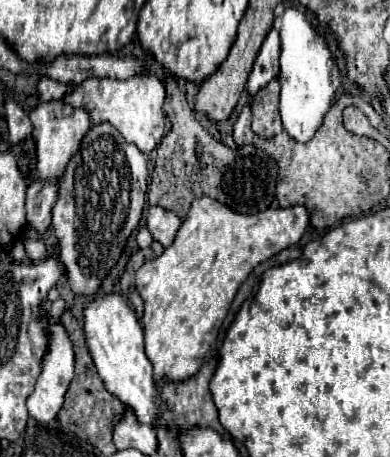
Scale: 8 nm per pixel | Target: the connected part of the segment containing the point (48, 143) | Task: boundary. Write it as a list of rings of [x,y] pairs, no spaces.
[[[52,100],[52,102],[38,104],[32,110],[30,122],[32,122],[32,134],[36,138],[36,148],[38,148],[36,152],[38,164],[36,164],[36,174],[32,178],[32,184],[28,186],[26,192],[26,220],[30,228],[44,234],[52,222],[52,208],[58,200],[60,178],[66,170],[68,160],[78,152],[84,134],[90,130],[90,116],[82,108],[72,108],[60,100]]]

